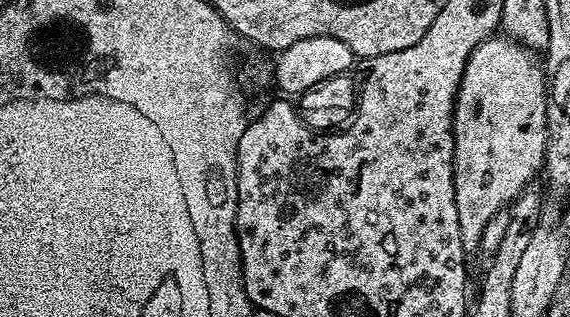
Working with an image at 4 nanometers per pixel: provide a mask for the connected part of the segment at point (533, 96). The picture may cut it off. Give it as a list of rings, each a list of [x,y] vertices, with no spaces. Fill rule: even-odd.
[[[493,35],[471,53],[463,69],[454,103],[454,163],[450,170],[454,175],[454,203],[458,203],[458,231],[462,231],[465,254],[472,255],[472,252],[475,254],[479,250],[486,223],[490,223],[490,219],[500,209],[508,209],[512,202],[529,188],[531,181],[528,180],[543,170],[548,138],[547,106],[545,70],[539,58],[524,45],[504,35]]]

